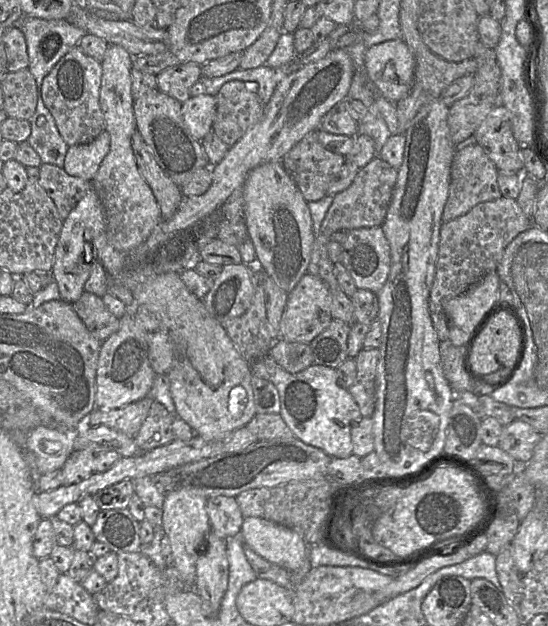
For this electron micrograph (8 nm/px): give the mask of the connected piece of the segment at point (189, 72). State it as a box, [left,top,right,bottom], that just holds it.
[156,62,202,103]

